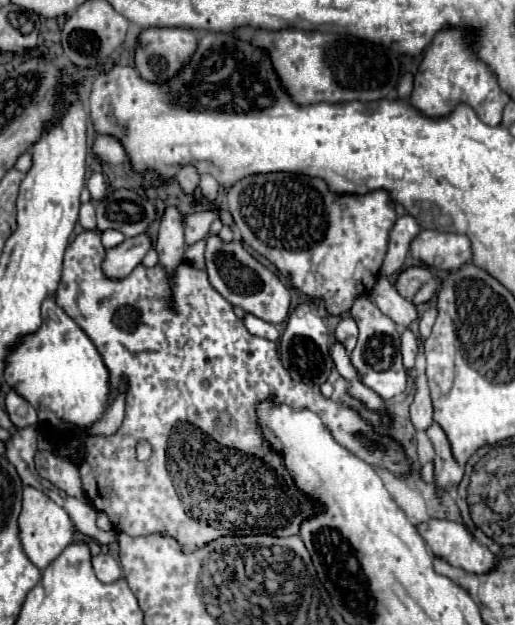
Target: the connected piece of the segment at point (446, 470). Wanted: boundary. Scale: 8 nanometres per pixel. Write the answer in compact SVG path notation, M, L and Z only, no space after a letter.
M433 423L425 433L427 433L427 437L431 439L431 443L435 447L435 459L433 459L433 463L435 463L435 487L437 487L437 495L443 495L449 485L459 485L459 481L463 477L463 469L453 459L447 435L445 435L445 431L437 423Z

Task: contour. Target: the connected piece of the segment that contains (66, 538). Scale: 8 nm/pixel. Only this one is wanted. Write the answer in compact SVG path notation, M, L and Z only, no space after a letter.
M25 487L23 489L23 511L19 515L19 537L25 555L37 569L45 569L55 557L61 555L61 551L73 541L73 523L71 517L63 507L53 503L43 491Z

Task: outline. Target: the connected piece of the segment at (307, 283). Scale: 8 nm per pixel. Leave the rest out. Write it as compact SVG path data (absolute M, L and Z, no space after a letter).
M297 173L249 175L227 189L225 205L235 219L241 239L257 253L265 255L277 269L285 269L287 277L299 291L307 293L309 297L323 299L327 311L333 315L349 311L355 297L371 291L387 251L389 229L397 219L387 191L371 191L367 195L337 195L323 179Z

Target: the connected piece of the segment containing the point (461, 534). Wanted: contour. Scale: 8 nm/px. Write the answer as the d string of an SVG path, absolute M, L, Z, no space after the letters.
M429 519L417 527L431 551L453 567L481 575L497 567L495 555L483 547L465 525L445 519Z

